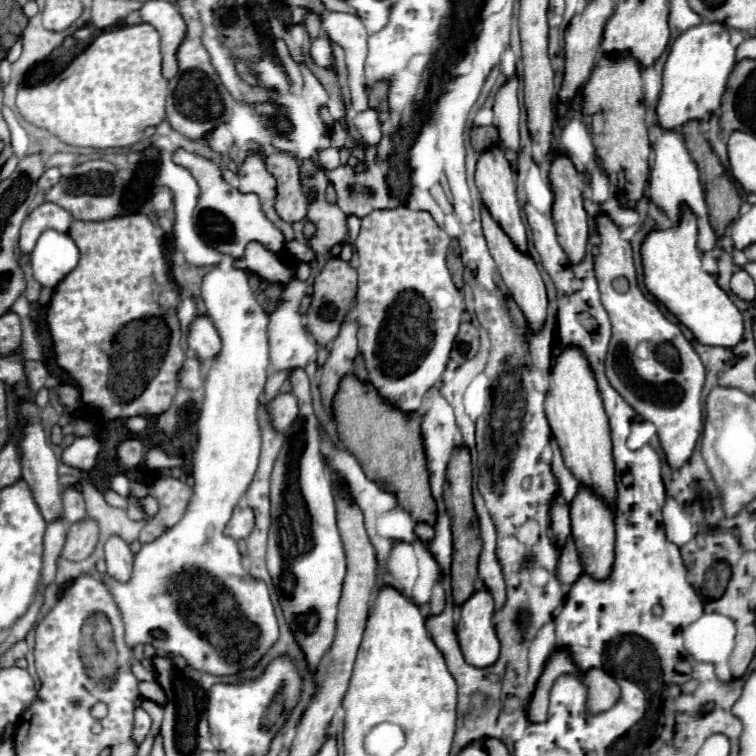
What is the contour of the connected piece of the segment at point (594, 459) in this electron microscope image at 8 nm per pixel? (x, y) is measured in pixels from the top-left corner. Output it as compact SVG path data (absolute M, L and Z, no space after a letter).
M560 346L558 350L554 366L548 372L548 400L544 402L548 424L562 450L564 464L572 470L576 480L594 488L612 506L616 502L612 442L594 372L582 348Z

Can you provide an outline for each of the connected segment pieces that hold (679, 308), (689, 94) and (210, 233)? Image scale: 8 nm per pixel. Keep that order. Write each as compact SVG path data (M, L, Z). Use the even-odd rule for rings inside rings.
M684 208L676 226L666 230L650 230L640 246L644 284L648 292L662 302L680 324L692 330L700 344L708 346L736 346L742 338L742 314L728 298L728 294L716 284L716 278L702 270L700 252L696 248L696 216Z
M702 22L682 32L670 46L664 64L662 92L656 106L660 126L674 130L688 120L708 120L720 108L728 76L736 64L736 48L728 42L728 26L722 22Z
M182 148L174 152L174 160L182 168L188 168L188 172L192 172L192 176L196 176L196 182L200 186L200 200L194 210L194 218L196 218L202 238L208 244L212 244L218 252L240 258L244 254L246 244L252 240L260 242L270 252L280 252L284 248L284 234L264 216L258 196L256 194L240 194L234 186L224 182L218 162L206 160L202 156L182 150Z

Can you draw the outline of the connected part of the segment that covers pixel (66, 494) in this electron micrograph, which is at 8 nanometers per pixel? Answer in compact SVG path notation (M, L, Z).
M64 486L62 488L62 504L64 504L64 518L68 522L78 522L86 516L82 492L76 490L74 486Z

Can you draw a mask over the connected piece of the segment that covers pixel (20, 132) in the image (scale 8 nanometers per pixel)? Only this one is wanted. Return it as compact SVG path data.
M8 106L2 108L2 114L4 114L4 118L6 118L8 126L10 126L10 132L12 132L12 148L14 148L14 154L18 158L24 158L24 156L30 155L31 153L28 152L28 134L20 126L16 114Z

